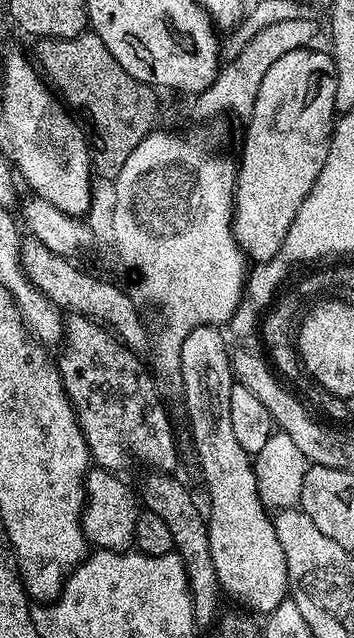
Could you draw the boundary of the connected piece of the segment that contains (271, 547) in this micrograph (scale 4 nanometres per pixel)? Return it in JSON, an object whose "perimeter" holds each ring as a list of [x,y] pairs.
{"perimeter":[[[215,325],[195,327],[183,340],[179,352],[180,374],[184,394],[184,406],[190,424],[192,442],[200,462],[202,476],[210,494],[208,509],[208,533],[210,534],[210,552],[217,571],[221,591],[250,608],[253,613],[273,612],[281,602],[289,597],[289,572],[286,570],[286,556],[282,544],[278,541],[275,521],[267,505],[258,494],[257,476],[251,455],[238,445],[235,437],[233,419],[230,415],[230,397],[233,393],[235,376],[232,372],[230,348],[226,346],[223,332]]]}

